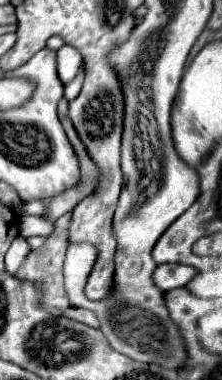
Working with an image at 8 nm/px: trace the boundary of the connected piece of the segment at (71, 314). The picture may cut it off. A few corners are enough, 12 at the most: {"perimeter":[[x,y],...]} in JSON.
{"perimeter":[[69,307],[63,315],[99,329],[99,319],[89,309]]}

